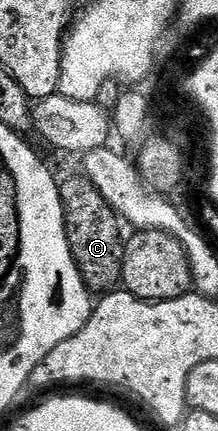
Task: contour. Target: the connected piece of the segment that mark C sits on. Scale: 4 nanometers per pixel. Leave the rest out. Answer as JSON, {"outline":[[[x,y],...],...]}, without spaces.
{"outline":[[[83,175],[68,177],[58,185],[60,211],[70,243],[74,263],[84,280],[84,288],[93,295],[113,292],[122,281],[125,234],[120,234],[121,218],[117,217],[110,203],[102,199],[102,191]]]}

